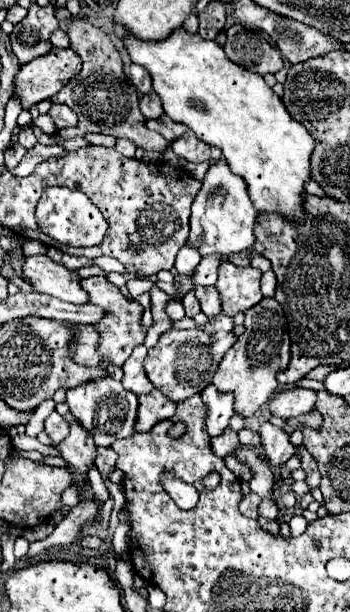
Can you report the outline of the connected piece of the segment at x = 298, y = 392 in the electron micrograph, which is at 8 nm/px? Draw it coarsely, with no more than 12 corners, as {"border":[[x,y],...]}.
{"border":[[288,388],[268,404],[272,416],[294,418],[316,404],[314,390]]}

